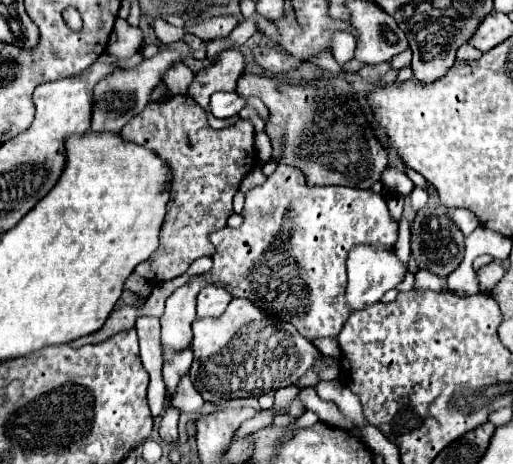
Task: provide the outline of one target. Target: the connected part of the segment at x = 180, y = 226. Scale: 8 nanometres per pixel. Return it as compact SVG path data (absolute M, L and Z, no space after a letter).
M184 93L184 95L168 97L162 103L148 103L142 113L138 113L128 125L124 125L120 135L126 141L134 141L138 145L144 145L156 151L172 169L172 193L170 193L172 197L168 203L166 221L160 231L160 247L148 261L140 263L134 269L148 283L158 285L158 283L164 283L168 279L182 275L192 265L192 261L196 261L198 257L214 255L210 233L226 227L226 219L232 215L232 197L238 191L238 185L244 179L244 175L250 173L256 163L254 125L250 121L240 119L226 129L212 129L208 125L204 109L200 109L200 105L196 105L196 101Z

